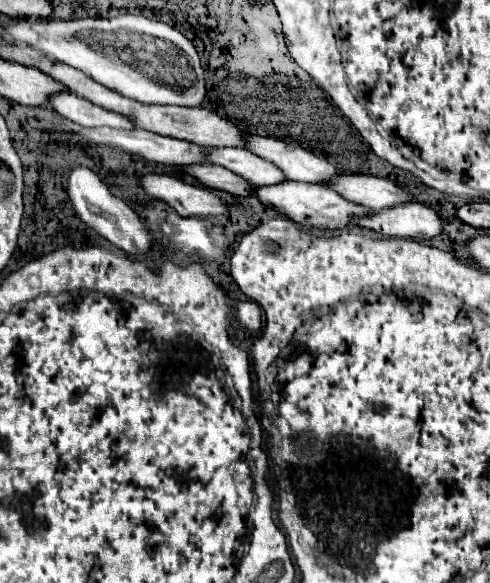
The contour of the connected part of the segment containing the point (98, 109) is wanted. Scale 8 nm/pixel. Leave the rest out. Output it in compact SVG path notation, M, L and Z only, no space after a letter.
M61 92L51 98L49 102L63 118L85 126L85 128L97 128L97 126L109 126L109 128L121 128L121 130L133 130L135 124L131 116L117 114L113 110L107 110L103 106L91 104L83 96L73 96L67 92Z

